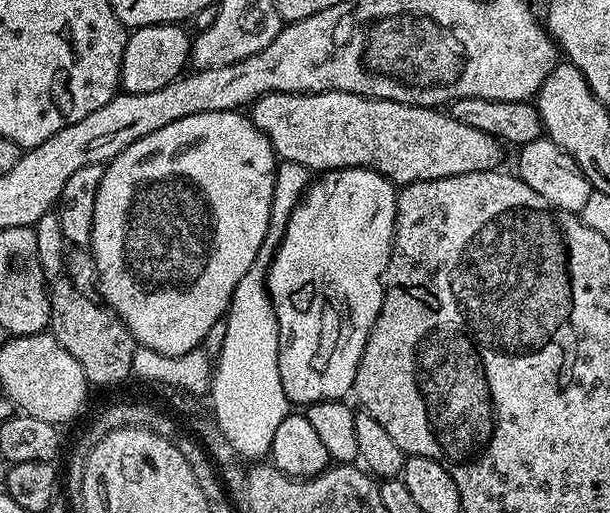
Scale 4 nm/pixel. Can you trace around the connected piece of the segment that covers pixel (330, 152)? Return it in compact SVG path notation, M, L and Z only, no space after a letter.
M276 91L253 100L251 118L271 141L278 160L295 161L313 173L366 167L385 175L395 185L404 185L459 173L496 171L502 166L502 140L471 129L471 125L459 125L455 117L431 107L368 99L346 91L320 91L314 95Z

